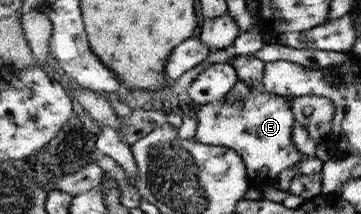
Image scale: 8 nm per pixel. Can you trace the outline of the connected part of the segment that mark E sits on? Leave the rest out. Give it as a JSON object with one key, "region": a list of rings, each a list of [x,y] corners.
{"region":[[[268,92],[251,94],[244,100],[228,102],[227,98],[216,100],[208,104],[200,105],[197,114],[197,129],[195,139],[202,144],[224,146],[235,150],[247,165],[247,174],[250,176],[250,185],[263,187],[268,183],[275,183],[282,172],[294,167],[298,175],[315,175],[320,173],[323,167],[323,160],[312,156],[302,156],[298,148],[295,147],[294,132],[295,115],[291,111],[291,97],[278,96]]]}

